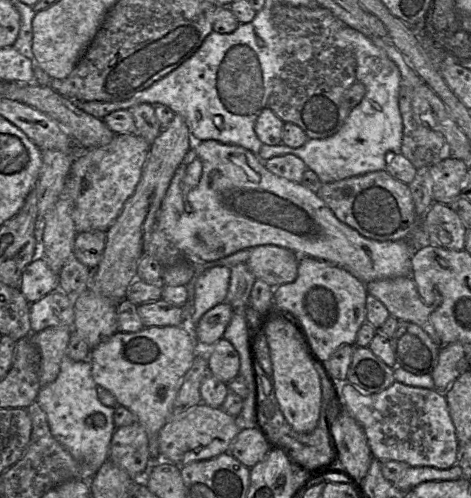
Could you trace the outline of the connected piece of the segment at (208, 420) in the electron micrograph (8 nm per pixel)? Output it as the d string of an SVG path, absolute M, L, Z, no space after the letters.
M203 402L193 409L173 416L159 431L159 449L163 461L169 461L179 467L186 464L215 458L229 452L240 428L236 418L222 408L214 408Z

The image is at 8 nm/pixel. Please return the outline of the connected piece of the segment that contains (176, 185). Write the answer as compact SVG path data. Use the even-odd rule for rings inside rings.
M217 140L195 141L192 144L170 182L156 225L178 249L198 262L216 261L243 249L271 244L291 250L299 257L329 262L365 284L411 276L413 244L410 241L377 241L362 236L338 220L317 193L301 183L273 174L250 150Z

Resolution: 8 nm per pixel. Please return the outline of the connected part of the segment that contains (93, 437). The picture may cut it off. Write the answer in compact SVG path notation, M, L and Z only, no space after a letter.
M65 355L60 372L52 383L42 386L36 398L46 413L53 437L81 466L81 478L91 480L102 464L109 459L112 435L116 430L114 407L103 405L97 396L89 360L74 361Z

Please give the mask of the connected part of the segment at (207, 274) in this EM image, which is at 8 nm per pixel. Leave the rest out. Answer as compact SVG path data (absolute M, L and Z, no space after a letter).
M214 266L202 273L196 279L194 297L191 307L191 316L184 319L183 325L188 329L195 342L196 355L207 355L208 349L198 342L196 326L201 317L217 304L226 299L231 275L231 267Z

